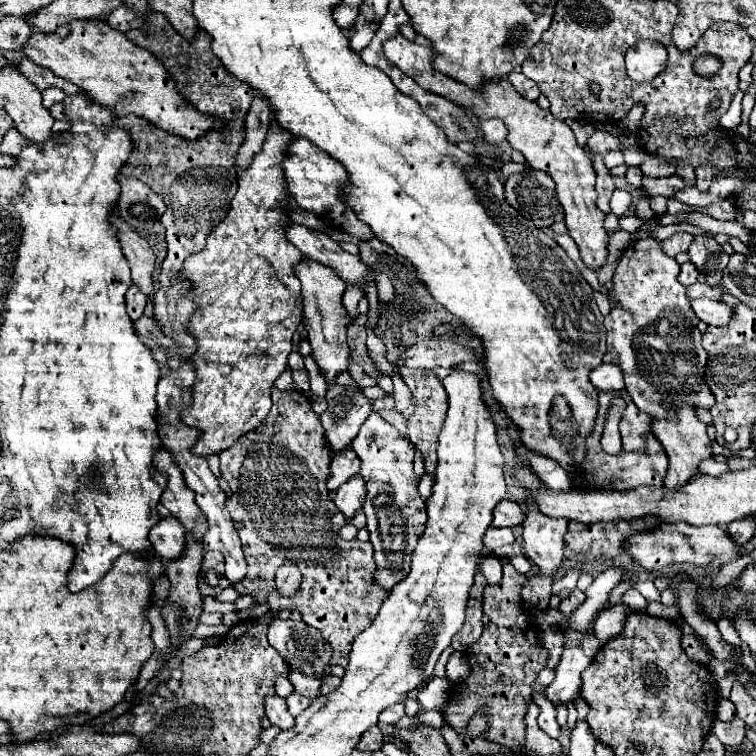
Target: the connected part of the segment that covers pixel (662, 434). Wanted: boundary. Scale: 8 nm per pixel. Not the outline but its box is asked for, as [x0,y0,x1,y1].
[652,402,712,488]

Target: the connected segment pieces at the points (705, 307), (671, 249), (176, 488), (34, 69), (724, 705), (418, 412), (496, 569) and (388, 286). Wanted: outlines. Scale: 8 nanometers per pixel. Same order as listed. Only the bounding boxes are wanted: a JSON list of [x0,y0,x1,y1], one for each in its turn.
[[690,298,732,326],[660,232,694,256],[154,448,208,542],[18,58,78,96],[716,699,736,722],[400,368,448,478],[482,556,502,584],[375,273,394,307]]

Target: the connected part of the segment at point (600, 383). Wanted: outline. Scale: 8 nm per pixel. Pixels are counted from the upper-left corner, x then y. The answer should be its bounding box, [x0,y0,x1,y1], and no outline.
[590,364,624,392]

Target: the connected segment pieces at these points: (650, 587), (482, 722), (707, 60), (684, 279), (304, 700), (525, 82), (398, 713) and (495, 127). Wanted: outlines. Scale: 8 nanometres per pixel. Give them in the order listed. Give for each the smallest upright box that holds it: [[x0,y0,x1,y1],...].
[[634,581,660,600],[468,716,486,738],[694,56,718,76],[678,262,698,286],[286,692,310,716],[508,72,540,100],[378,704,404,724],[480,118,506,146]]

